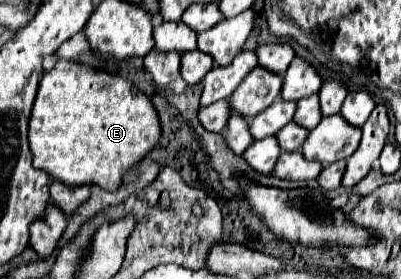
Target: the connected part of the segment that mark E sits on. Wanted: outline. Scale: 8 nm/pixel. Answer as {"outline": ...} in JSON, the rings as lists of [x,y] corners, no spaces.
{"outline":[[[59,59],[55,67],[43,75],[29,119],[29,147],[33,153],[33,167],[47,171],[51,177],[67,185],[95,183],[105,191],[117,191],[123,185],[123,175],[137,165],[159,139],[161,123],[151,99],[121,75],[67,59]]]}

